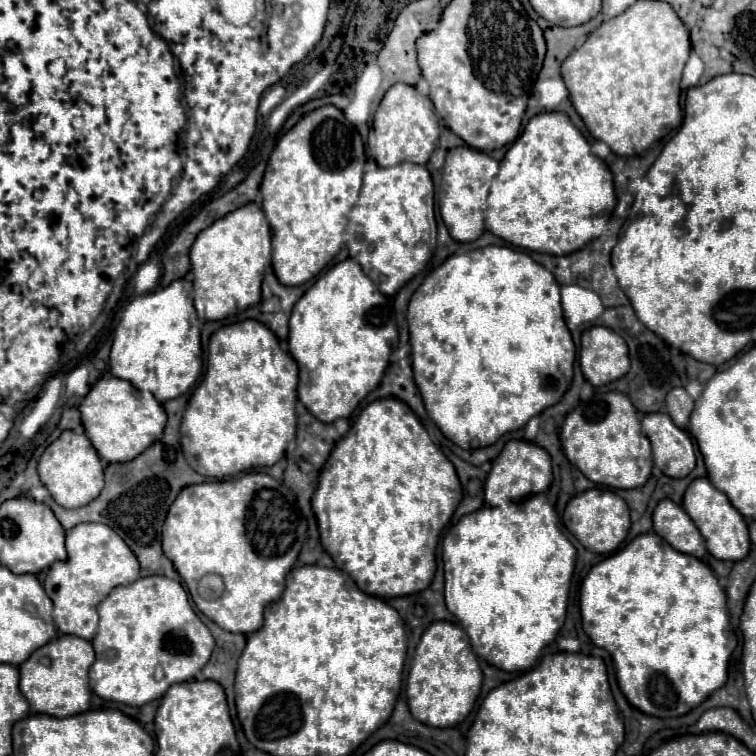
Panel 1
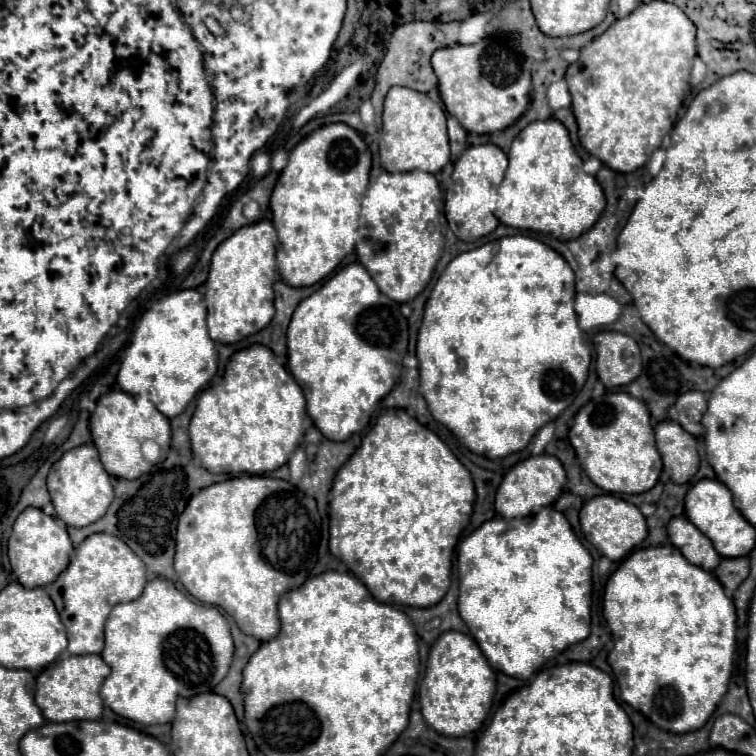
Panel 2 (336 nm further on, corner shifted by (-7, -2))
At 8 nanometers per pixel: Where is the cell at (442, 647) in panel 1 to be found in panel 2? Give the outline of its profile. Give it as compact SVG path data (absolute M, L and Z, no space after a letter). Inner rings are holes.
M445 632L433 644L425 678L419 686L419 704L425 722L443 736L465 736L483 726L495 688L495 672L477 642L463 632Z

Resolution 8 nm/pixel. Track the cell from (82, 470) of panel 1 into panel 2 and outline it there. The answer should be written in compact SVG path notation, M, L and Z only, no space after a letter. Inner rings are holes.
M87 444L65 452L61 460L53 464L47 478L47 490L51 494L51 502L55 506L57 518L61 518L67 526L75 526L75 528L97 522L113 502L111 476L103 470L97 448Z

